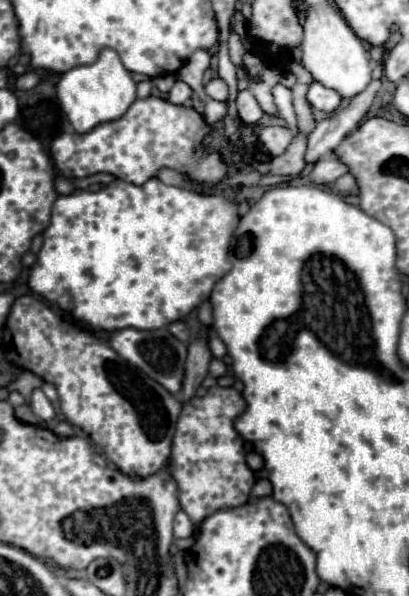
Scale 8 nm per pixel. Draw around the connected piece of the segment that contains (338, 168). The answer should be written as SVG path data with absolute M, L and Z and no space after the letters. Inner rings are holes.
M321 158L315 162L313 170L309 172L309 180L317 186L323 186L323 184L331 184L333 180L337 180L343 174L347 174L345 164L333 160L333 158Z

